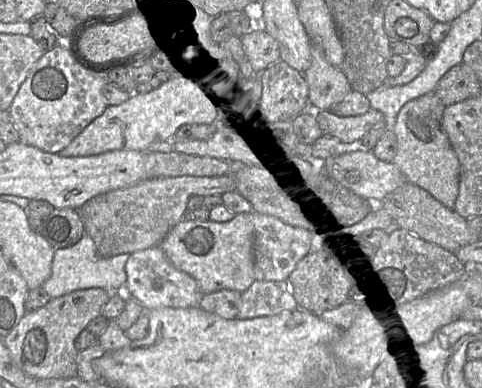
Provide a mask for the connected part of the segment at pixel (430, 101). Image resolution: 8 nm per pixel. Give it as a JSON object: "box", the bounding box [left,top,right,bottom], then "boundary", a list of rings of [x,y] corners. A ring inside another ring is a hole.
{"box":[392,92,460,209],"boundary":[[[433,92],[402,106],[392,125],[397,138],[397,152],[392,162],[406,182],[419,186],[445,207],[453,209],[459,193],[460,164],[443,130],[444,109],[445,106]]]}

